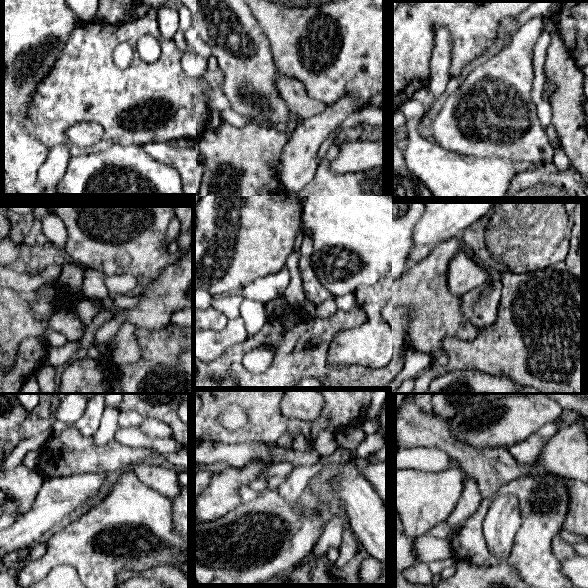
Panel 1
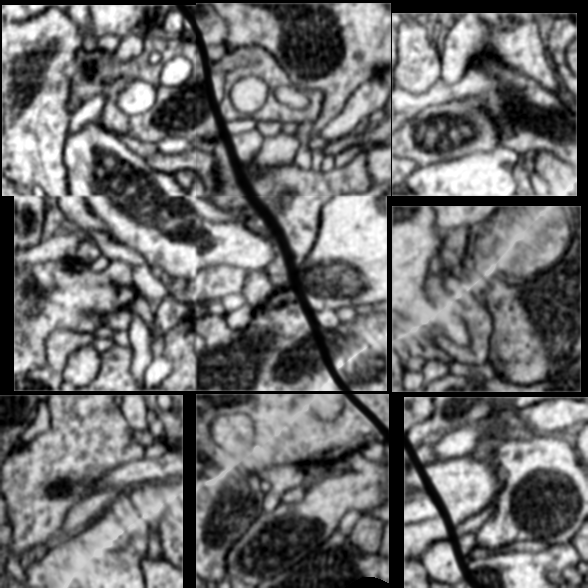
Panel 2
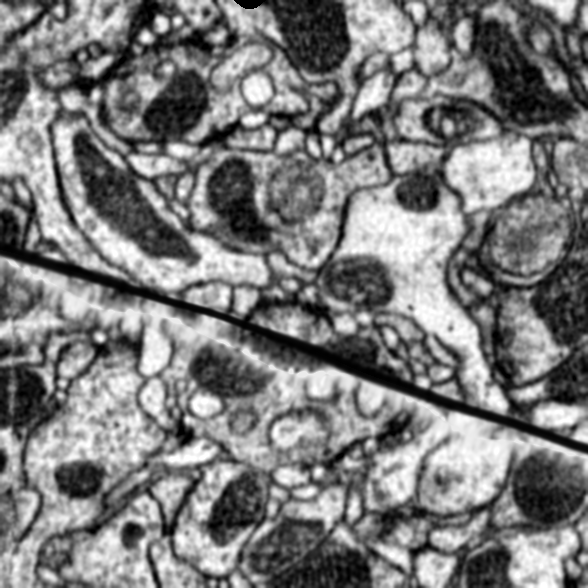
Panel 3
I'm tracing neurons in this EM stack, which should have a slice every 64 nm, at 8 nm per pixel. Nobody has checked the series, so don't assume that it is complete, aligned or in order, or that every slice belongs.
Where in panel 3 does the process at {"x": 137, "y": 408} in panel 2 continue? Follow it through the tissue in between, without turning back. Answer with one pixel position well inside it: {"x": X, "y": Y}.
{"x": 152, "y": 399}

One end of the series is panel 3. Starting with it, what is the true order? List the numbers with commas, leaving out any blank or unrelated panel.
3, 2, 1

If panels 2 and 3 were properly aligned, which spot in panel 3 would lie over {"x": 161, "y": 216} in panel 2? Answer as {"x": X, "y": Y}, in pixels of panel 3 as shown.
{"x": 134, "y": 229}

